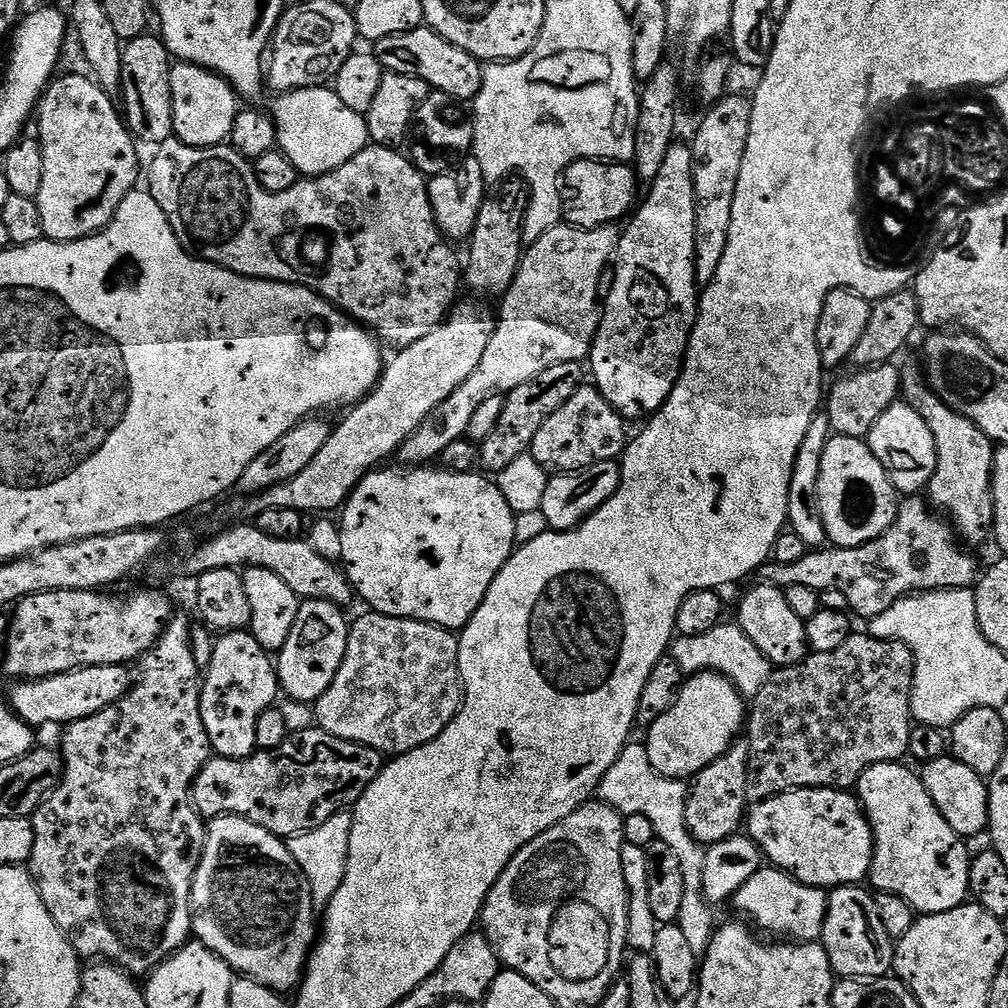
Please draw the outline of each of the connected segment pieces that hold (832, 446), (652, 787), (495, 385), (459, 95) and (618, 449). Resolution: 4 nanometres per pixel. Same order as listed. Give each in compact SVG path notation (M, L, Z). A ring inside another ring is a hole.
M833 435L822 450L818 506L828 540L838 548L857 548L878 538L896 520L898 493L864 440Z
M630 742L618 754L614 766L606 770L600 783L599 799L614 810L618 810L623 817L641 815L649 821L656 831L656 839L666 842L670 850L682 865L682 882L686 882L686 894L682 896L682 910L679 925L694 949L696 957L703 957L710 946L712 935L717 930L718 920L712 917L713 905L709 904L702 890L702 870L704 869L705 845L690 834L686 826L686 802L688 801L689 785L683 779L674 776L664 776L650 762L650 754L643 743Z
M607 224L605 228L574 228L571 226L557 226L552 228L546 234L542 234L542 238L531 241L527 245L526 251L520 257L520 268L516 272L514 282L504 293L499 301L500 312L498 308L498 319L496 320L496 329L490 338L490 342L486 346L486 354L482 354L482 362L478 362L478 370L474 370L474 374L470 374L470 378L466 378L466 382L462 386L458 386L458 390L454 390L454 394L450 394L450 398L446 398L446 402L442 402L442 406L438 406L426 418L426 422L422 422L422 426L418 426L418 430L412 437L401 446L398 453L398 460L404 466L424 466L429 462L435 461L442 454L442 450L446 450L446 446L450 446L450 442L455 440L463 440L467 437L468 427L470 426L470 417L478 411L478 406L482 406L482 402L491 396L499 396L507 394L515 390L518 386L522 386L522 382L530 382L534 378L538 378L538 374L542 374L542 370L550 370L550 366L558 366L562 362L581 362L587 361L588 353L592 351L592 343L596 337L596 331L600 325L600 313L602 311L602 288L600 292L600 279L604 276L604 267L613 263L616 247L620 241L621 229L616 224Z
M427 26L415 28L406 34L390 34L390 38L375 41L374 55L385 72L422 78L422 82L426 82L429 89L445 92L454 100L475 101L482 86L485 65L478 58L454 46L454 42L442 38L433 28Z
M581 386L568 401L558 406L558 410L554 410L554 414L550 414L550 418L546 418L546 422L542 422L538 434L534 434L530 454L543 468L547 468L549 473L581 472L583 468L589 468L598 462L619 461L630 439L630 432L624 427L624 417L618 414L618 410L614 410L614 406L610 406L610 402L606 402L606 398L602 398L595 386Z

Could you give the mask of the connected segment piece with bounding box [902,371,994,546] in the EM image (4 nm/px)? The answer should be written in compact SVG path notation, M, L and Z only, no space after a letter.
M907 372L902 376L902 396L930 428L936 447L936 469L926 489L926 499L937 513L943 514L956 529L965 545L980 544L989 539L994 520L992 497L992 453L994 442L970 418L950 410L932 391L925 373Z

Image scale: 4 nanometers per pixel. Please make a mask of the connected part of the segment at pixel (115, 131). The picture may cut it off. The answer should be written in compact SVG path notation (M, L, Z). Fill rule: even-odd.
M57 75L52 83L44 90L43 96L40 97L38 111L35 113L35 123L40 123L40 133L38 139L40 141L40 149L42 150L42 190L38 190L36 195L36 205L38 206L38 214L42 214L42 226L44 227L44 235L50 240L59 240L67 242L70 240L85 240L87 236L95 236L101 232L107 224L114 218L114 214L118 210L120 203L126 198L126 194L130 194L137 187L136 179L141 179L142 164L140 168L140 156L136 153L138 149L137 141L134 139L131 132L128 131L128 126L124 122L121 109L112 105L113 97L105 92L95 79L84 76L63 76Z

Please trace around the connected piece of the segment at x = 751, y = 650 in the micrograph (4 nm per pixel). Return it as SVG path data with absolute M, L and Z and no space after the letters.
M721 622L707 634L677 635L670 648L670 656L686 674L716 672L719 676L725 676L745 698L756 696L758 690L766 686L774 671L774 666L768 661L766 654L762 654L762 650L758 650L758 646L754 646L754 642L746 638L746 634L735 622Z

